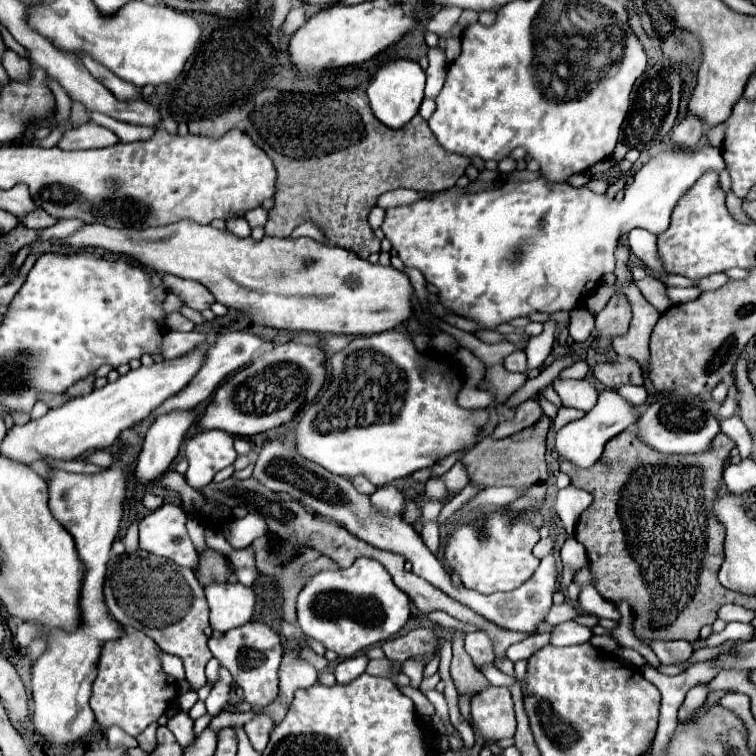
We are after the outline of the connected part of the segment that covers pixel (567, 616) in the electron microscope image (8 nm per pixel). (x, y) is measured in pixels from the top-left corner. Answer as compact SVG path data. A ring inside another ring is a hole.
M562 603L562 605L552 605L550 607L550 611L548 611L548 615L546 615L546 621L550 623L550 625L560 625L560 623L564 623L564 621L570 621L572 617L576 617L578 615L578 611L570 605L570 603Z

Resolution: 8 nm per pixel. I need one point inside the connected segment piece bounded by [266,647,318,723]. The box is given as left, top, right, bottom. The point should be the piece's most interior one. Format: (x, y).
(295, 673)

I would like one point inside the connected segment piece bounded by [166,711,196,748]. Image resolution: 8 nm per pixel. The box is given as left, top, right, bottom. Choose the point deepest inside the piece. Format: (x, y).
(181, 725)

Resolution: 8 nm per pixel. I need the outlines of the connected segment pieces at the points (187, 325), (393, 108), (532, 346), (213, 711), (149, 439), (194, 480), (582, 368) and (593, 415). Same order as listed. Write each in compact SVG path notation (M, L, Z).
M168 313L166 323L168 323L170 329L176 329L176 331L190 331L190 329L194 329L194 323L190 319L186 319L184 315L180 315L180 313Z
M396 59L396 61L382 65L376 71L376 75L374 75L374 79L370 81L370 87L368 87L370 107L376 115L376 119L382 121L390 129L404 127L418 113L418 107L424 99L424 83L426 83L426 75L416 61Z
M550 319L543 324L541 335L531 337L525 349L527 355L528 370L539 368L550 354L555 340L554 333L556 321Z
M220 667L219 675L218 683L212 687L212 691L206 699L206 709L214 717L230 707L230 692L233 682L232 676L226 668Z
M172 411L160 415L150 425L134 467L134 479L138 485L146 485L166 473L194 421L196 413L192 411Z
M224 431L194 433L186 441L184 451L190 463L186 483L196 491L202 491L202 487L206 487L220 469L236 461L234 437Z
M583 360L576 361L572 366L564 369L560 374L561 379L582 379L589 371L589 366Z
M604 389L604 391L600 391L598 401L592 407L592 411L588 411L582 419L564 425L556 433L556 451L560 457L568 459L570 463L574 463L578 467L590 467L592 463L596 463L600 459L604 443L608 439L616 437L618 433L626 431L636 421L638 421L638 407L634 407L630 401L626 401L618 391Z

